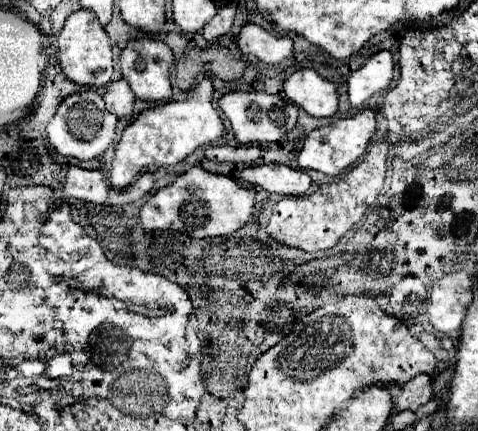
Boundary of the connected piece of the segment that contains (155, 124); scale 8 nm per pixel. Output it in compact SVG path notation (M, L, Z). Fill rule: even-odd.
M202 79L198 83L198 87L190 91L186 101L164 103L156 109L142 111L138 115L138 119L124 129L124 133L116 145L116 153L114 153L114 161L112 161L112 169L110 169L112 187L124 189L136 179L136 175L142 169L146 169L150 165L170 167L170 165L184 161L194 149L198 149L202 145L218 143L220 137L224 135L224 125L222 125L218 111L212 105L212 93L214 93L212 81Z

